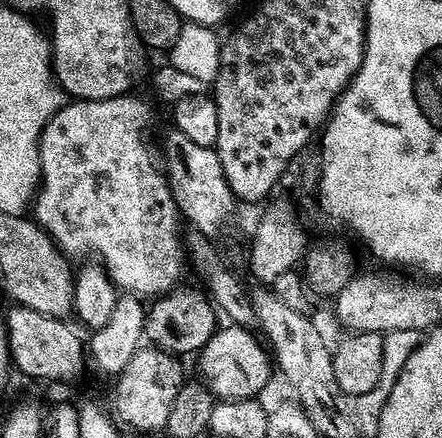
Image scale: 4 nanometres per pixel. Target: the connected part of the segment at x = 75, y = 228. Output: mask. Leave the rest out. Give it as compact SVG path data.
M135 93L117 95L111 99L83 99L70 101L58 110L48 121L48 125L42 131L42 139L38 142L38 156L42 166L42 176L38 184L36 194L32 199L32 218L39 226L43 227L57 244L59 250L71 261L86 261L93 257L110 274L110 280L114 286L123 292L139 297L159 297L173 291L179 286L178 278L182 275L182 263L184 267L184 239L178 235L178 223L180 224L180 212L178 205L170 192L170 181L166 178L163 164L154 156L154 147L146 136L146 130L150 127L154 115L150 107Z

